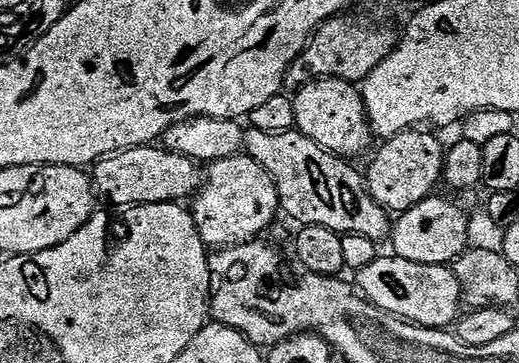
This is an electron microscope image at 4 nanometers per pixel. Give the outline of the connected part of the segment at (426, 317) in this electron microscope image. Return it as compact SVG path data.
M380 256L368 268L357 271L356 289L363 298L381 310L433 330L446 330L457 323L463 313L464 295L462 281L454 275L449 265L433 266L404 260L397 256Z

